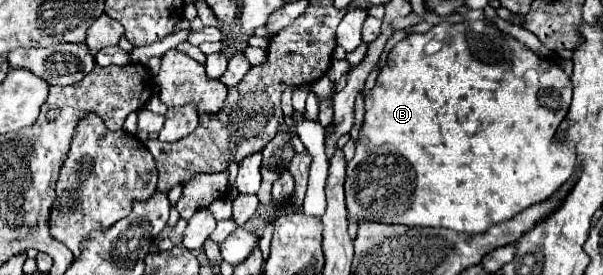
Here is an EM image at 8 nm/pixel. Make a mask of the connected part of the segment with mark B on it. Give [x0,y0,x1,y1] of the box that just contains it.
[345,21,575,233]

